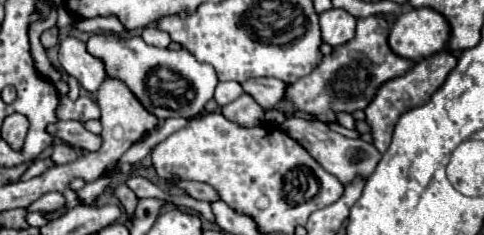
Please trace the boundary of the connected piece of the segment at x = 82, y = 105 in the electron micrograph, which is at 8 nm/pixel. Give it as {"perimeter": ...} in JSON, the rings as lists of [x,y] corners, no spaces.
{"perimeter":[[[59,96],[57,118],[59,120],[79,120],[79,122],[99,120],[97,104],[87,96],[79,96],[77,100],[69,100],[67,96]]]}

